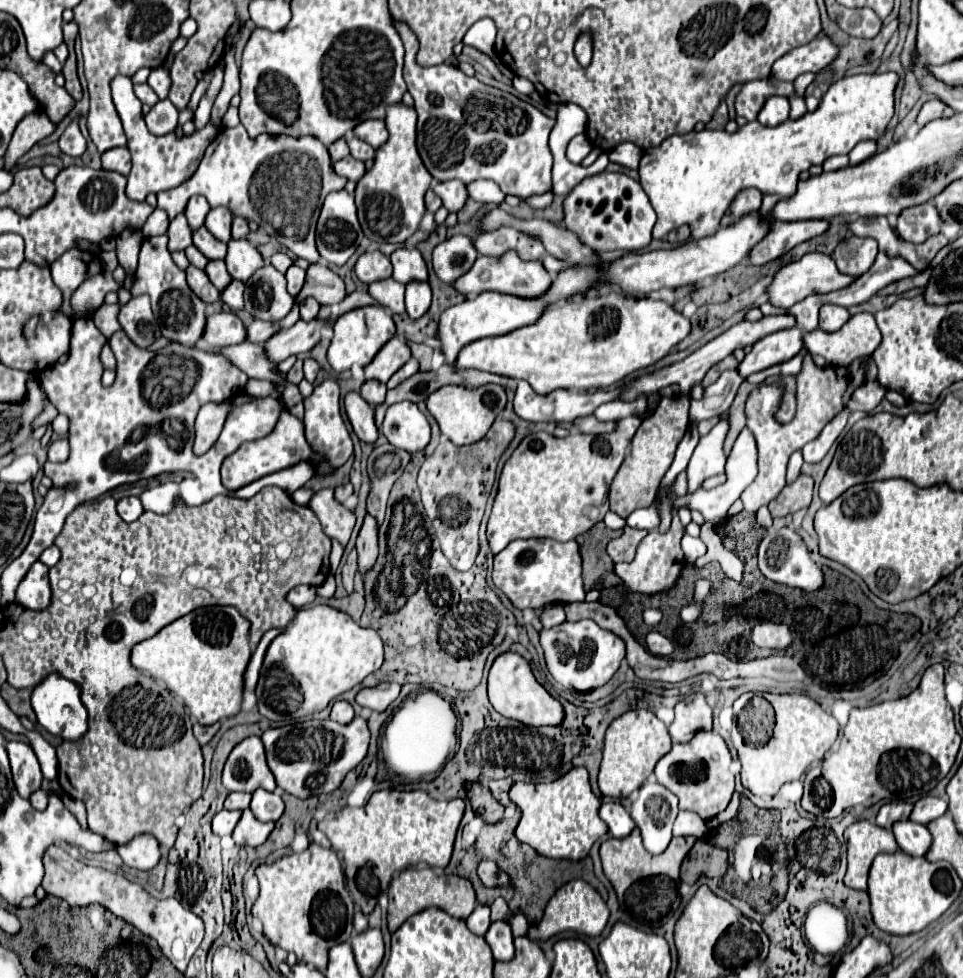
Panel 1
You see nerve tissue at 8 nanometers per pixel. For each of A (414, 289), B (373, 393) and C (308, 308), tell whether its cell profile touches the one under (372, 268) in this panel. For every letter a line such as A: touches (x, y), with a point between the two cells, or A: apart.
A: apart
B: apart
C: apart

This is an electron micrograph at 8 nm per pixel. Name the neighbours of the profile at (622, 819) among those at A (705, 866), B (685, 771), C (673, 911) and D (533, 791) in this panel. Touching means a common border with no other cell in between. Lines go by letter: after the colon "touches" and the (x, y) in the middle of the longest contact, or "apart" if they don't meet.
A: apart
B: apart
C: touches (625, 836)
D: touches (602, 819)

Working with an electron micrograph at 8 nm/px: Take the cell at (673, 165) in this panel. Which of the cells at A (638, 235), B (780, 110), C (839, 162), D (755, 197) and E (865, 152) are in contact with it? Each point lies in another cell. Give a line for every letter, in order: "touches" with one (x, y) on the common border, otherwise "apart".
A: touches (650, 204)
B: touches (771, 126)
C: touches (832, 155)
D: touches (740, 191)
E: touches (860, 141)

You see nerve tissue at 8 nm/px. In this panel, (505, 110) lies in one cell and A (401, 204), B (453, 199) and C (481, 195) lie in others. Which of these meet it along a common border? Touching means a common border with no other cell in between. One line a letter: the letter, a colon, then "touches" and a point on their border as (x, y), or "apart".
A: touches (417, 148)
B: touches (452, 179)
C: touches (490, 180)

